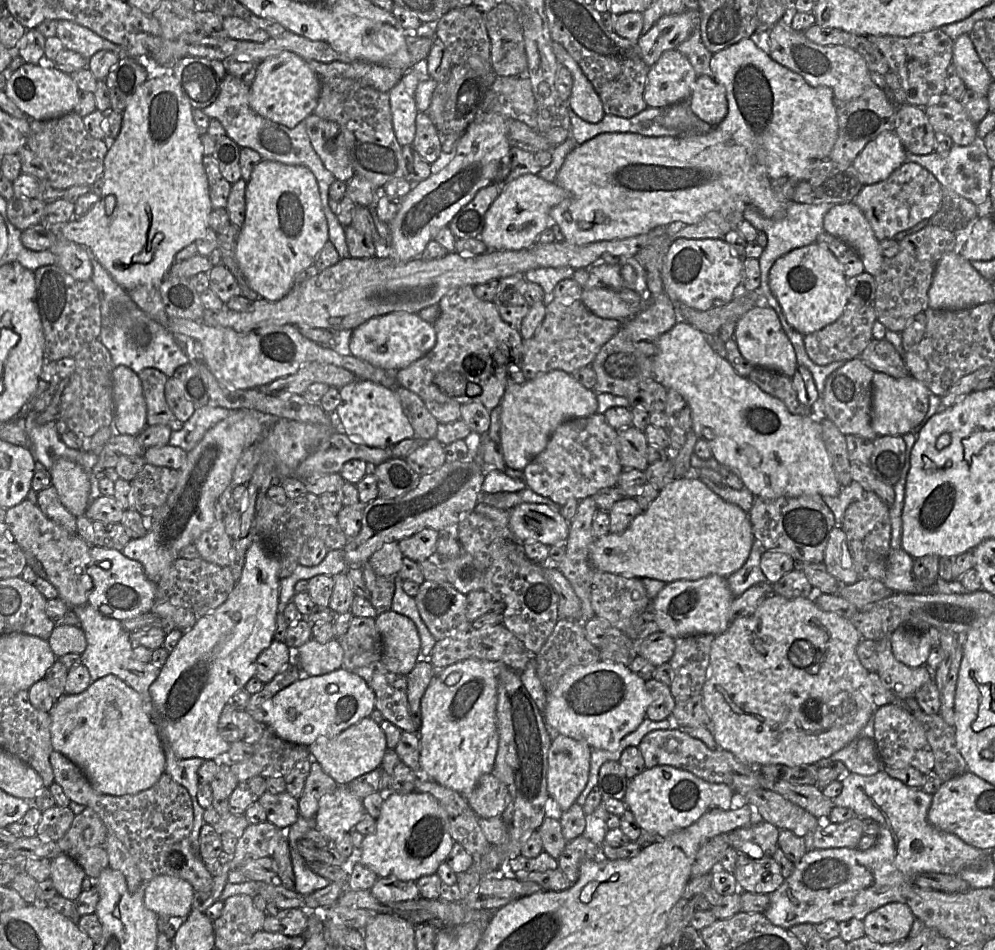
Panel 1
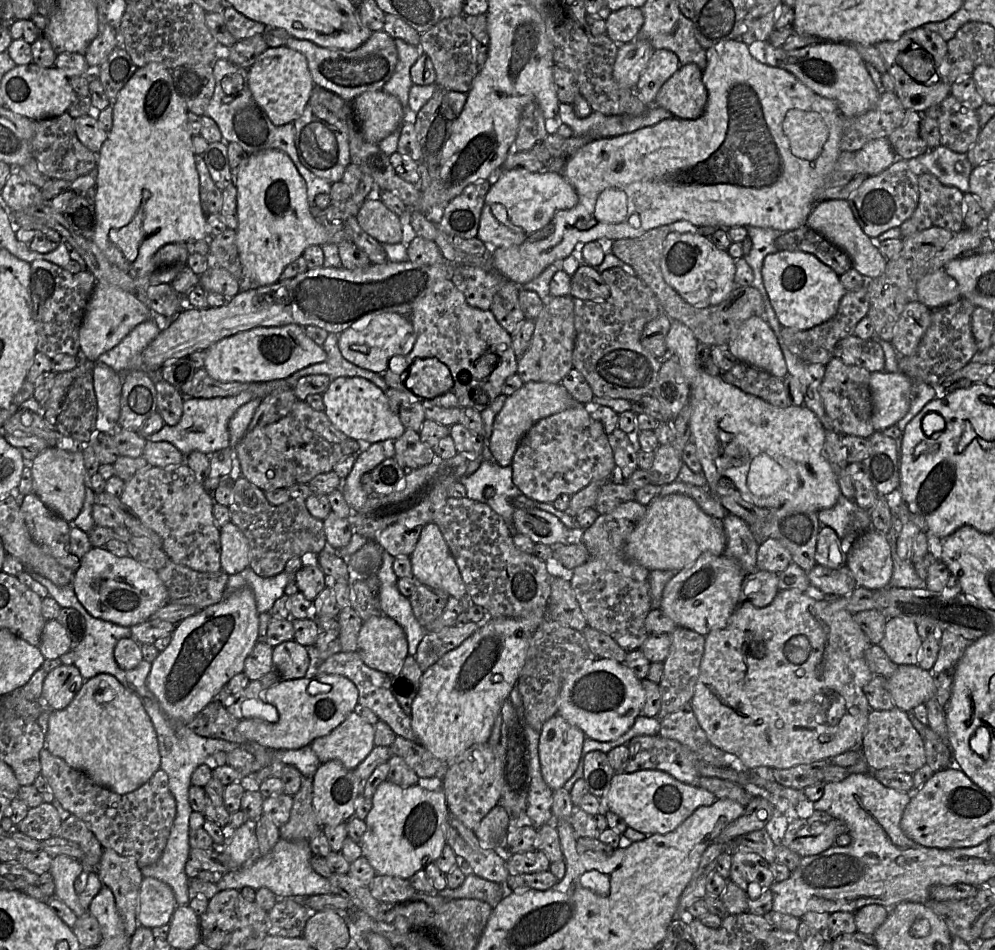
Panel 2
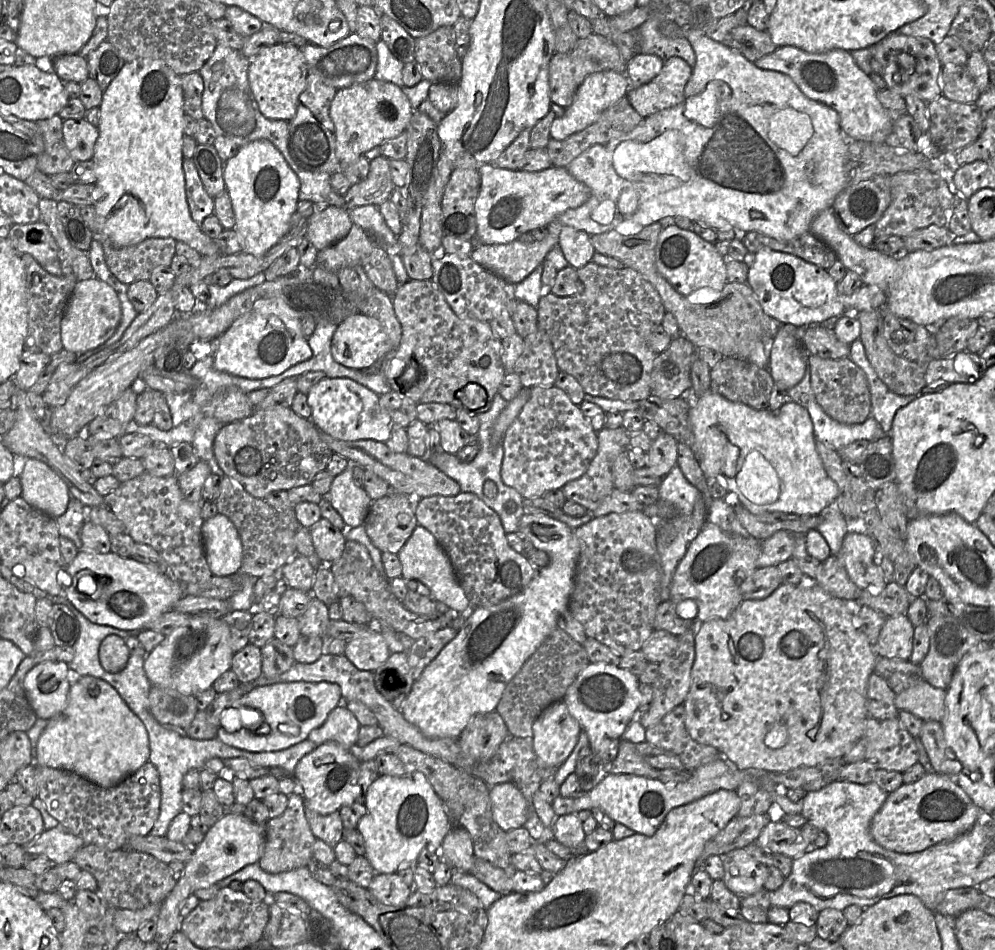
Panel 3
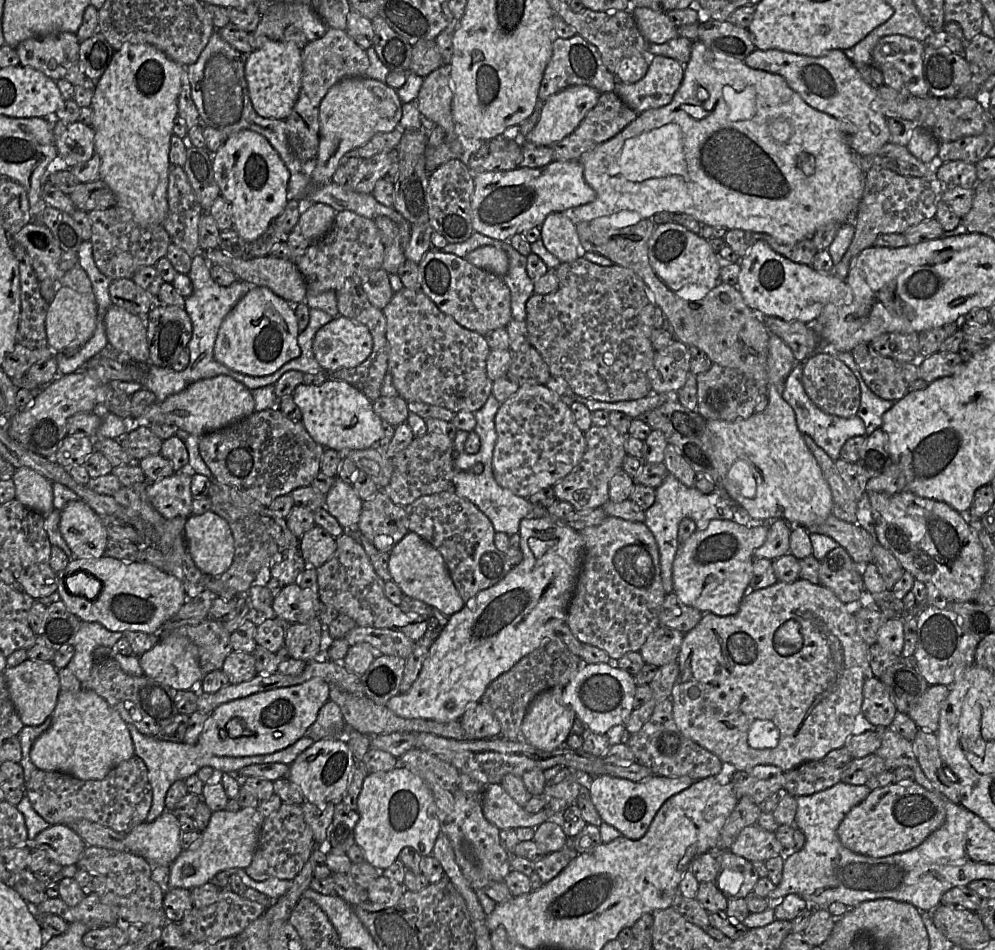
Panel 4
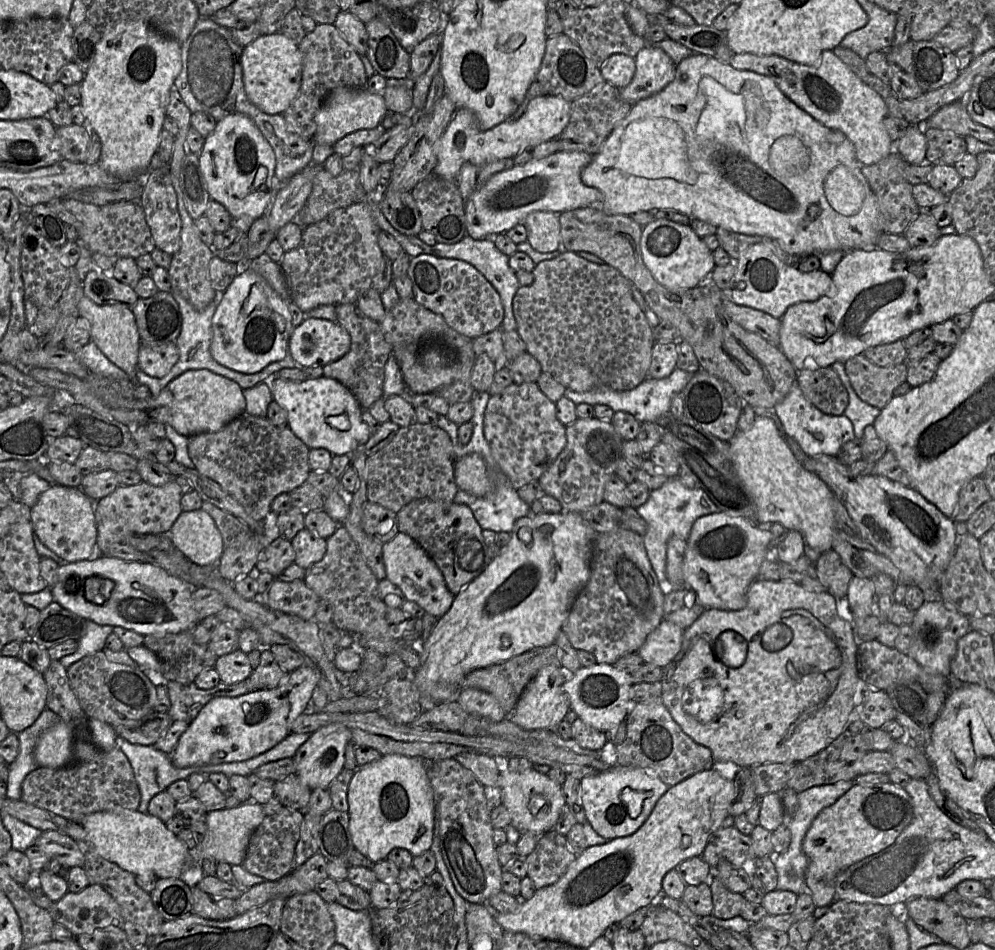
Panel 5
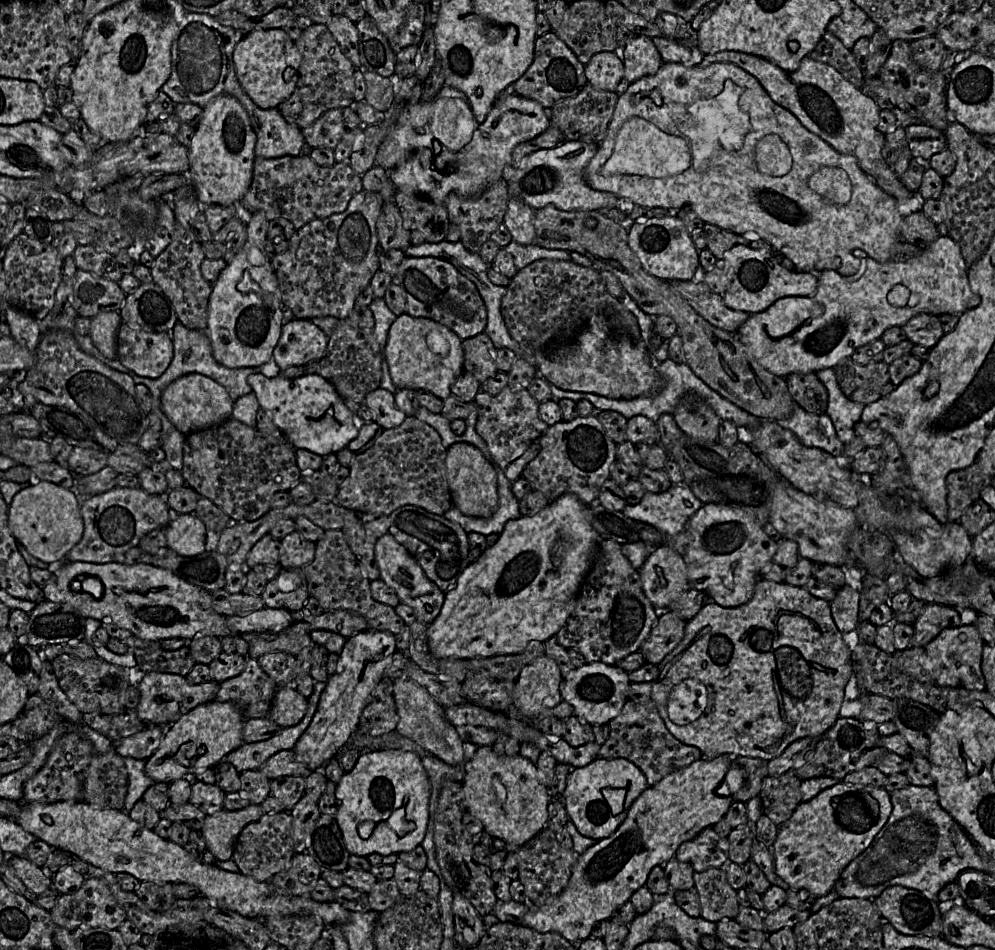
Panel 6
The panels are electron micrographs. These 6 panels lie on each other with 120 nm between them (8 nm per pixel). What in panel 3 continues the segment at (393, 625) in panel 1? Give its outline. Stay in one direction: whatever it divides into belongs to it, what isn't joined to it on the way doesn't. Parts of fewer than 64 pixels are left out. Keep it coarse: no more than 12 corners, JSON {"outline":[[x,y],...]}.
{"outline":[[362,630],[344,655],[374,672],[391,655],[381,630]]}

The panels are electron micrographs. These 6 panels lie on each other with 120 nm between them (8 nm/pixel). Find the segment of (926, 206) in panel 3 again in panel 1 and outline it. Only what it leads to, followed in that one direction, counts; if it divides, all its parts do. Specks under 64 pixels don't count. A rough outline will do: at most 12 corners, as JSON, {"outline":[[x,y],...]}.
{"outline":[[943,188],[928,221],[954,233],[978,216],[975,204]]}

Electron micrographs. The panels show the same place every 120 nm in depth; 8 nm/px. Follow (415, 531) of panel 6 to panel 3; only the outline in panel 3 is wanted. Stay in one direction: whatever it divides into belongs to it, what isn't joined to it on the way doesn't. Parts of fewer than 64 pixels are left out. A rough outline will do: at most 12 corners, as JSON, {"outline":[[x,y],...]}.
{"outline":[[475,494],[415,501],[470,610],[537,575]]}

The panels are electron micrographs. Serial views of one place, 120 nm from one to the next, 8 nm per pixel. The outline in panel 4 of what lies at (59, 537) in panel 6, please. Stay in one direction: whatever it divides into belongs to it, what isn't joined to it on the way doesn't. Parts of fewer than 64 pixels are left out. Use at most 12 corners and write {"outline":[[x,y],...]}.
{"outline":[[81,500],[60,510],[59,529],[75,558],[100,558],[103,519]]}

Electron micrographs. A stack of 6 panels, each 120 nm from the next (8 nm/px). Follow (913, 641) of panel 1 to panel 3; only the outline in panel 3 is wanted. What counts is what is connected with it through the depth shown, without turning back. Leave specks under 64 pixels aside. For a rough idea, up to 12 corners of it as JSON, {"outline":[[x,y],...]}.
{"outline":[[906,613],[887,617],[876,654],[909,660],[914,628]]}

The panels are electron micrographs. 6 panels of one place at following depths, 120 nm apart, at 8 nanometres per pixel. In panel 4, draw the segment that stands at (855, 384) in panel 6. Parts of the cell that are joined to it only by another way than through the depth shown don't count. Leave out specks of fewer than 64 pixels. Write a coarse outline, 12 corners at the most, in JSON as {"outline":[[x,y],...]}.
{"outline":[[871,343],[851,353],[867,387],[900,400],[917,365],[881,356]]}

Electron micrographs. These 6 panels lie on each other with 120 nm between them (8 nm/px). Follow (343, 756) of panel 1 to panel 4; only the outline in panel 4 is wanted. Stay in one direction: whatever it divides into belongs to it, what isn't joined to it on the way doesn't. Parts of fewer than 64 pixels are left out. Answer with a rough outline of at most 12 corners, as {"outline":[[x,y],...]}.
{"outline":[[328,700],[305,736],[349,741],[339,706]]}

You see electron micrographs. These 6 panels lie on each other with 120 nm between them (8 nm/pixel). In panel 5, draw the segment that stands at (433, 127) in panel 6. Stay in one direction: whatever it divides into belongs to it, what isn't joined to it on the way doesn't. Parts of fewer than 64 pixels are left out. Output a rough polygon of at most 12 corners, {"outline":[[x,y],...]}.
{"outline":[[525,97],[489,130],[457,109],[433,170],[457,180],[464,163],[514,158],[557,139],[571,102]]}

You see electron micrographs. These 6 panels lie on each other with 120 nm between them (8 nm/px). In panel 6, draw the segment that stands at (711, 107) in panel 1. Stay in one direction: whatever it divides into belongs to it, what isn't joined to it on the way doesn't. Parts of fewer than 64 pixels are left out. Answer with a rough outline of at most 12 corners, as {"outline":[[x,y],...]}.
{"outline":[[651,38],[621,46],[624,78],[655,74],[661,55]]}

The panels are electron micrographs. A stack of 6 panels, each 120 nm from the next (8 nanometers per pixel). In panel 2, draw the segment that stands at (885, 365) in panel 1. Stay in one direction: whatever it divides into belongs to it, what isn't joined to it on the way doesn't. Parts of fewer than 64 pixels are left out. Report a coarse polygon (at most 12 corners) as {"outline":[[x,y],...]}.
{"outline":[[854,335],[836,344],[834,357],[871,373],[884,371],[876,340]]}

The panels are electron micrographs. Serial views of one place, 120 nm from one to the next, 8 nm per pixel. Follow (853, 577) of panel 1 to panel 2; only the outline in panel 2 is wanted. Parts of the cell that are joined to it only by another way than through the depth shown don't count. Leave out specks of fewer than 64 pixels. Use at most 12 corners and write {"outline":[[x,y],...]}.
{"outline":[[822,526],[816,563],[830,569],[846,565],[846,550],[836,532]]}

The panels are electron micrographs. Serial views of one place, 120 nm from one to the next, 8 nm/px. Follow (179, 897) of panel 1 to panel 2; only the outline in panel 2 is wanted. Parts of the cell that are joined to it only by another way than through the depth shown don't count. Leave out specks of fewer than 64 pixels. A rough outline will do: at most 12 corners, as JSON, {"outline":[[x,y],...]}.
{"outline":[[144,877],[138,927],[169,924],[177,907],[171,886]]}

